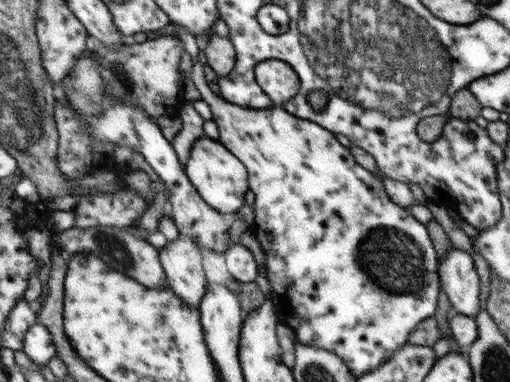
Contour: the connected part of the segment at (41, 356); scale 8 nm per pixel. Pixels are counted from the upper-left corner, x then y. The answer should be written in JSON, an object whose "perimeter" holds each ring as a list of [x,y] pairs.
{"perimeter":[[[36,323],[25,332],[23,348],[20,349],[37,365],[46,365],[48,361],[57,355],[55,343],[51,339],[51,333],[45,325]]]}

